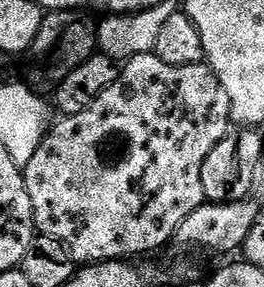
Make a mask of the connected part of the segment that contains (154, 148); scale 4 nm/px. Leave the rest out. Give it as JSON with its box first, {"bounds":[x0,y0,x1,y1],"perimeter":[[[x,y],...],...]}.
{"bounds":[23,53,231,264],"perimeter":[[[155,53],[135,56],[120,67],[115,84],[103,92],[86,110],[71,114],[60,119],[62,122],[52,127],[46,133],[45,139],[39,144],[35,156],[23,168],[27,196],[31,196],[33,209],[33,225],[38,235],[59,240],[67,248],[67,252],[77,264],[92,264],[95,262],[120,262],[122,260],[137,260],[140,254],[149,254],[160,246],[174,241],[179,224],[195,212],[195,208],[206,205],[207,199],[203,192],[203,164],[211,152],[231,133],[231,100],[227,100],[227,92],[223,84],[215,76],[215,72],[207,64],[200,66],[176,66],[163,64]]]}

